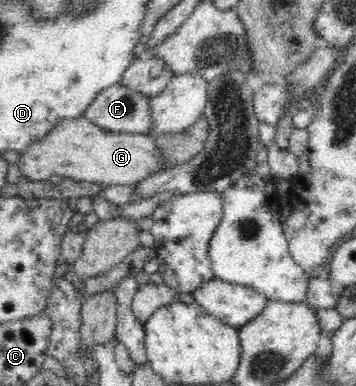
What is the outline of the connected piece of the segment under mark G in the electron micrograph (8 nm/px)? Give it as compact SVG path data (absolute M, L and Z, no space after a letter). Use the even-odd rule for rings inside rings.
M84 115L57 122L44 137L25 148L17 163L22 176L28 178L29 181L49 180L53 174L59 174L63 178L67 177L76 181L92 182L103 186L137 186L144 178L165 170L165 168L162 168L162 158L160 158L160 152L156 149L153 136L107 131L104 128L96 127Z

